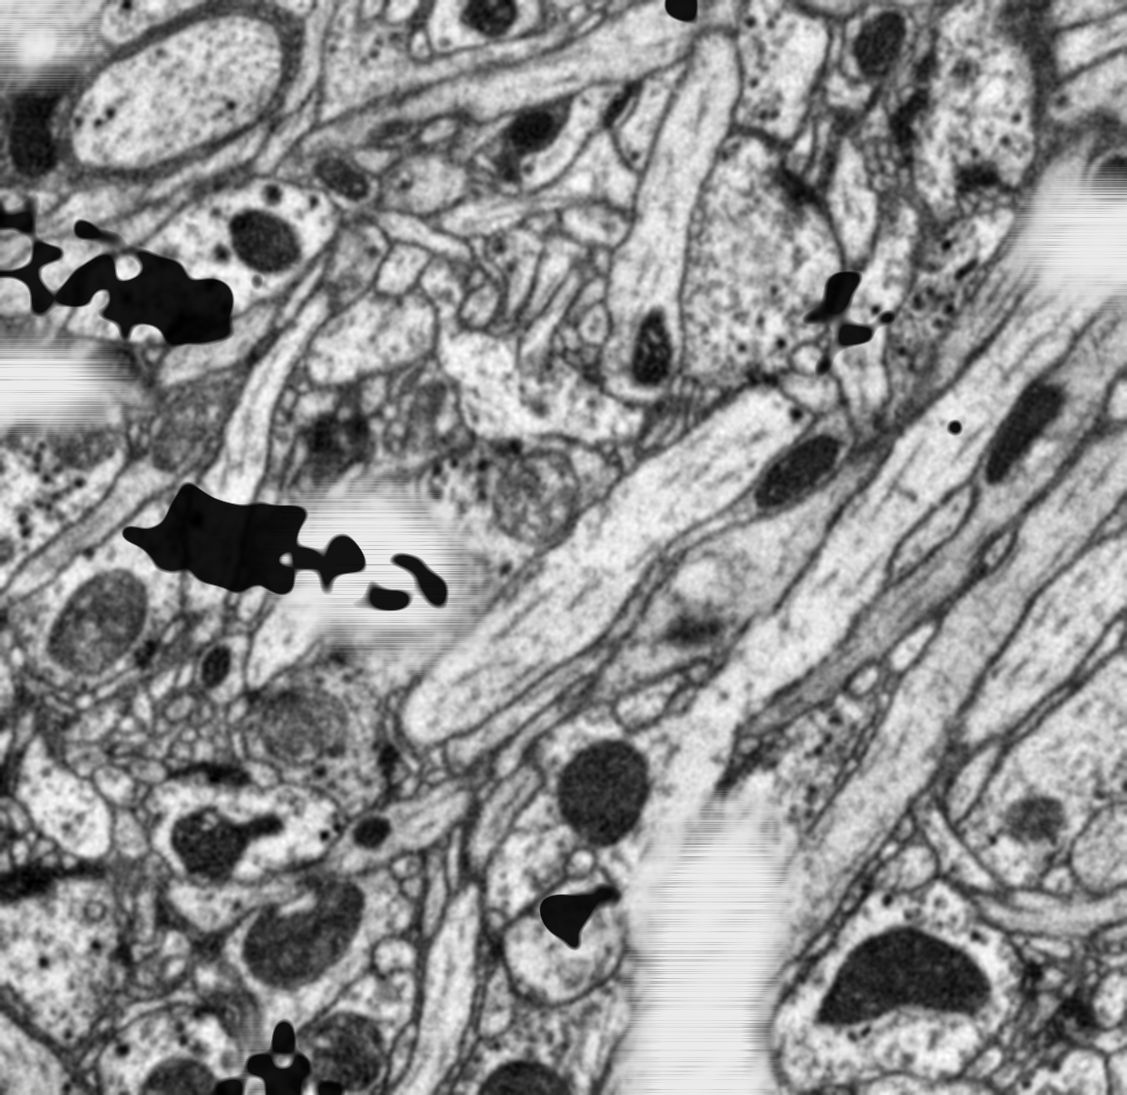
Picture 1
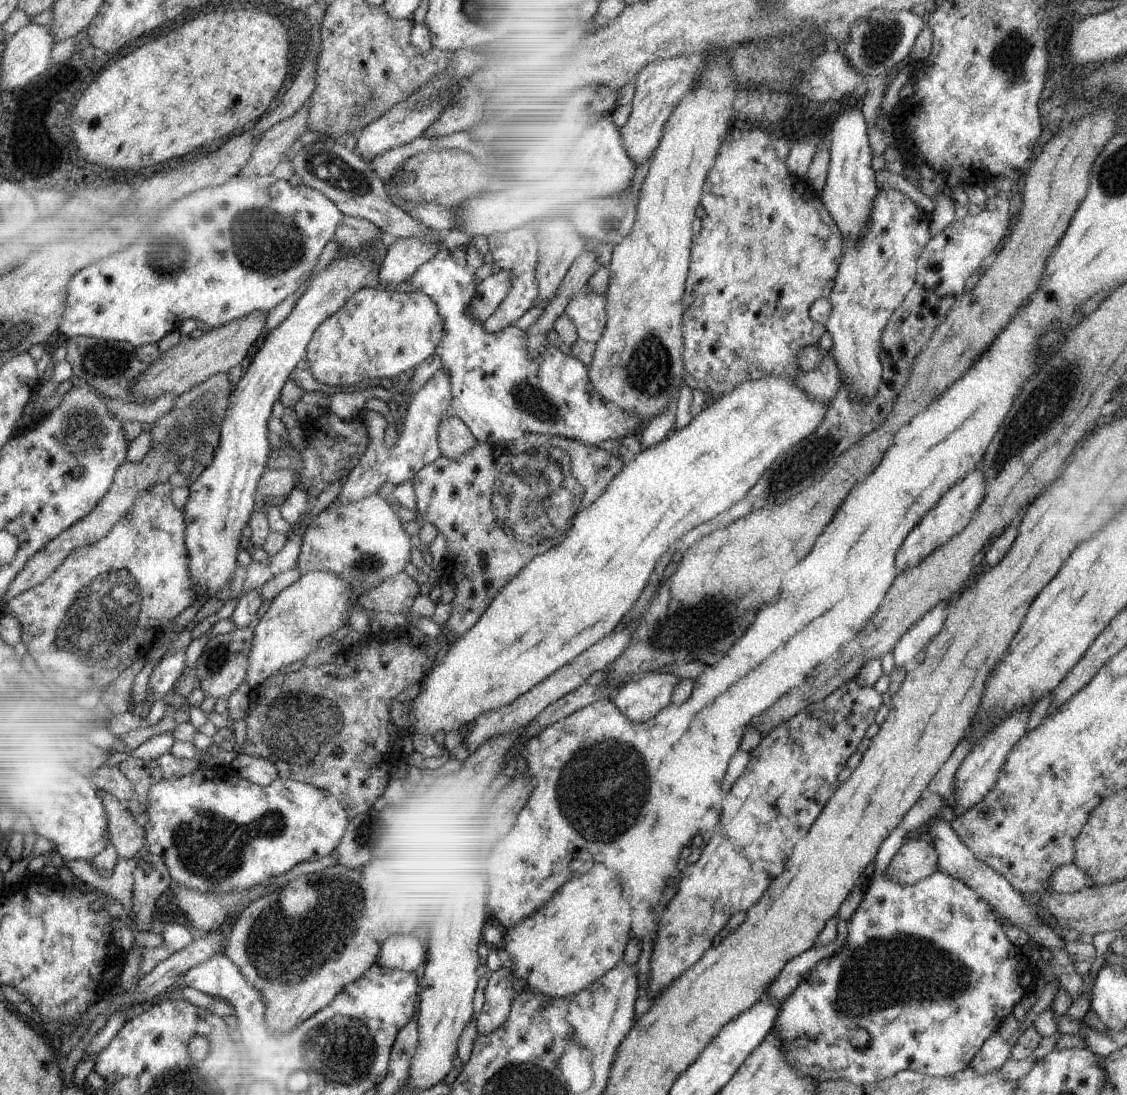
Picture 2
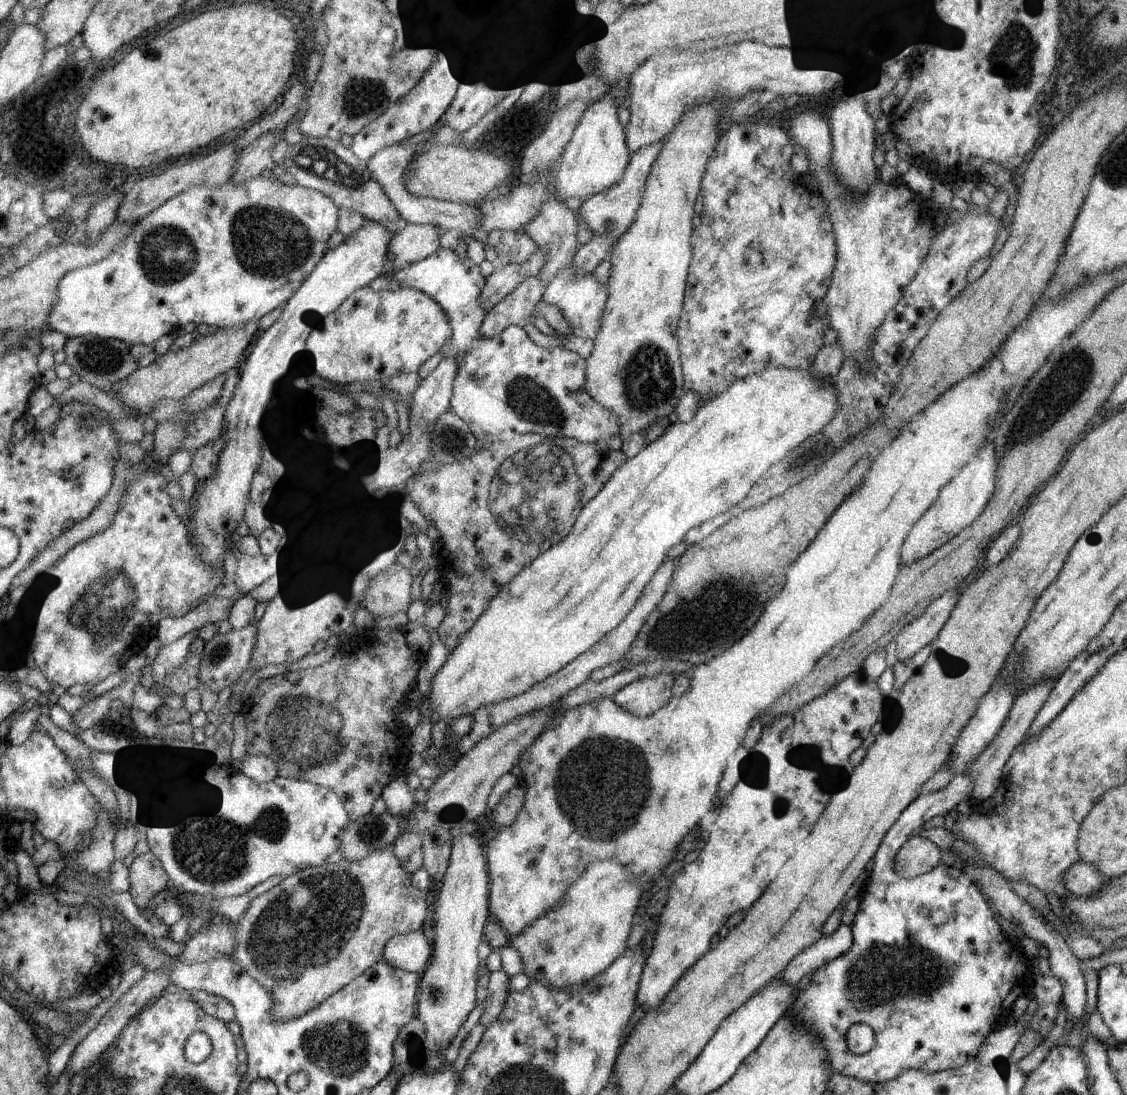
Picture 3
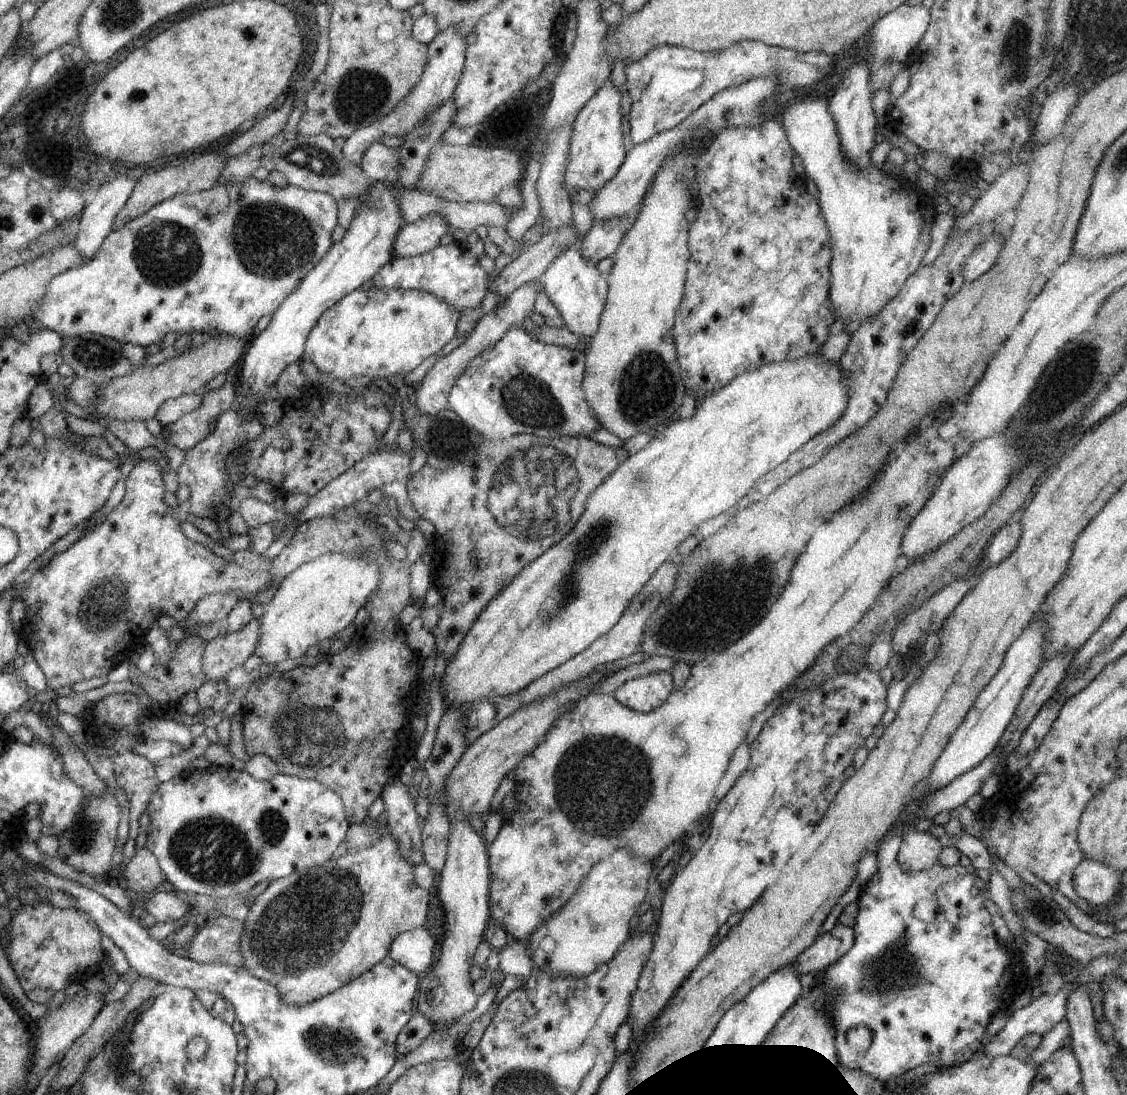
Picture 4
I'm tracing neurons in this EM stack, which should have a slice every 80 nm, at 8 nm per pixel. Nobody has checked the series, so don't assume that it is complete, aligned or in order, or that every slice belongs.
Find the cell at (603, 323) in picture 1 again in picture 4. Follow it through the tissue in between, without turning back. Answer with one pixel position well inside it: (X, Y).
(577, 289)

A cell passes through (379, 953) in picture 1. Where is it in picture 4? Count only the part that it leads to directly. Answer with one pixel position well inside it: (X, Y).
(415, 950)

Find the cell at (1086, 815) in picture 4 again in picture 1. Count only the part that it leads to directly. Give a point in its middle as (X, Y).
(1113, 851)

